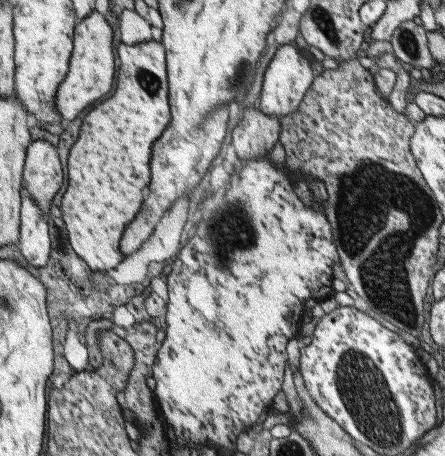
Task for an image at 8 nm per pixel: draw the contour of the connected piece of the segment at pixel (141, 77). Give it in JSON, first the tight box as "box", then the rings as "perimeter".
{"box":[65,41,174,274],"perimeter":[[[149,41],[133,46],[122,42],[119,47],[120,69],[119,88],[113,98],[95,108],[83,126],[81,140],[75,144],[71,154],[71,186],[65,196],[65,220],[71,230],[71,244],[79,256],[84,259],[94,274],[101,270],[119,269],[126,255],[121,248],[123,234],[145,202],[145,188],[151,186],[151,160],[155,142],[165,134],[174,120],[170,95],[170,71],[168,52],[164,41]]]}

